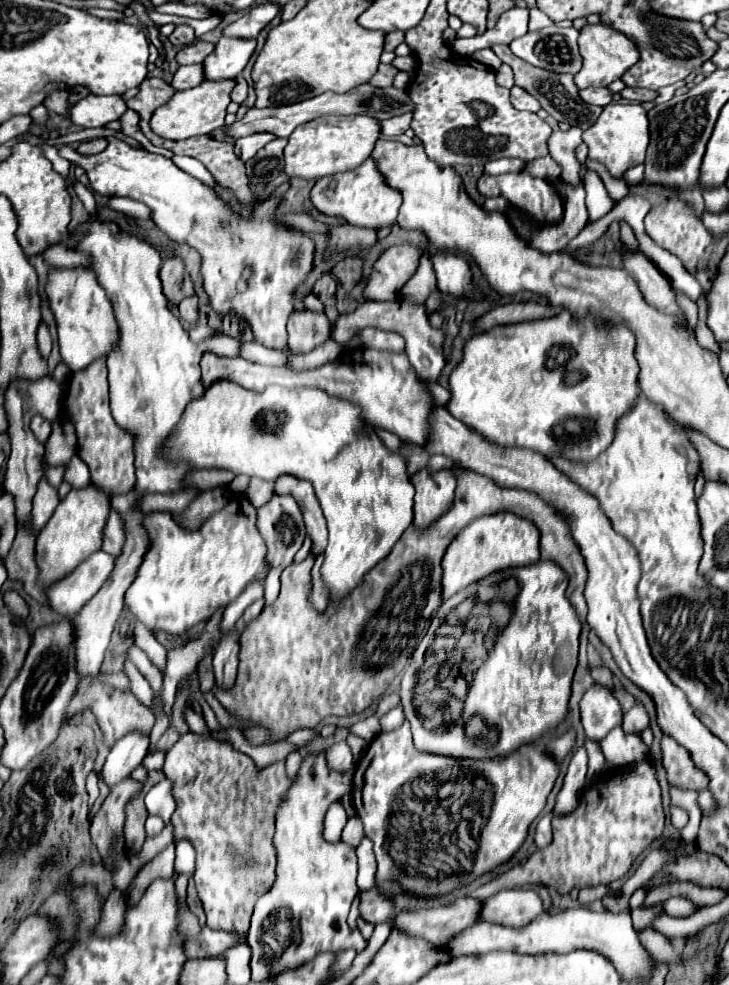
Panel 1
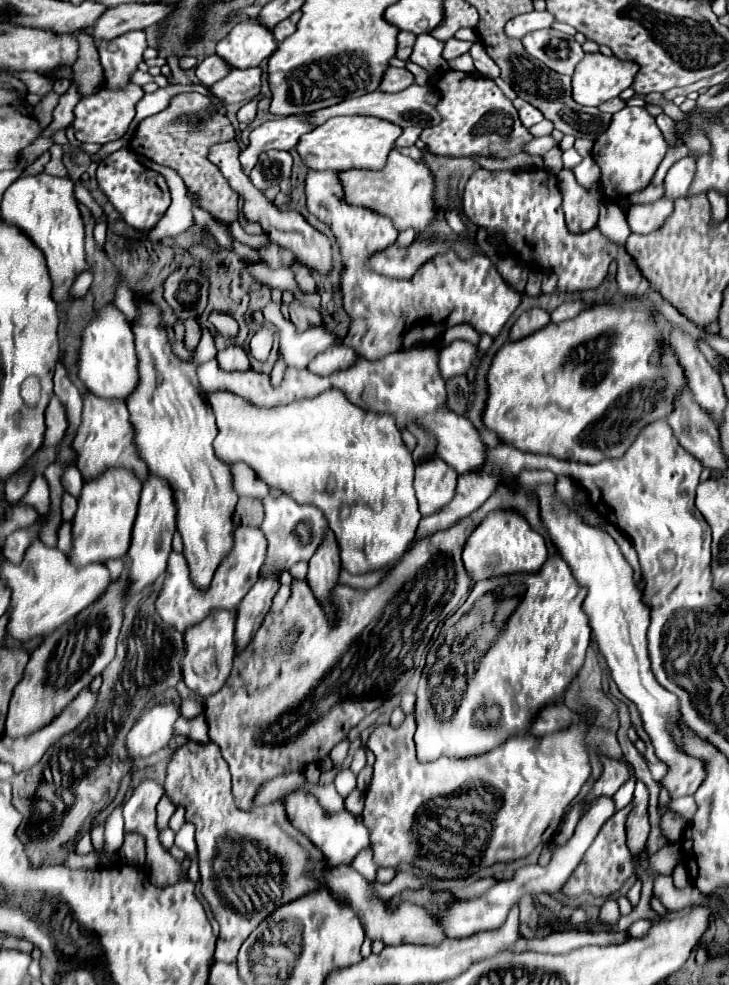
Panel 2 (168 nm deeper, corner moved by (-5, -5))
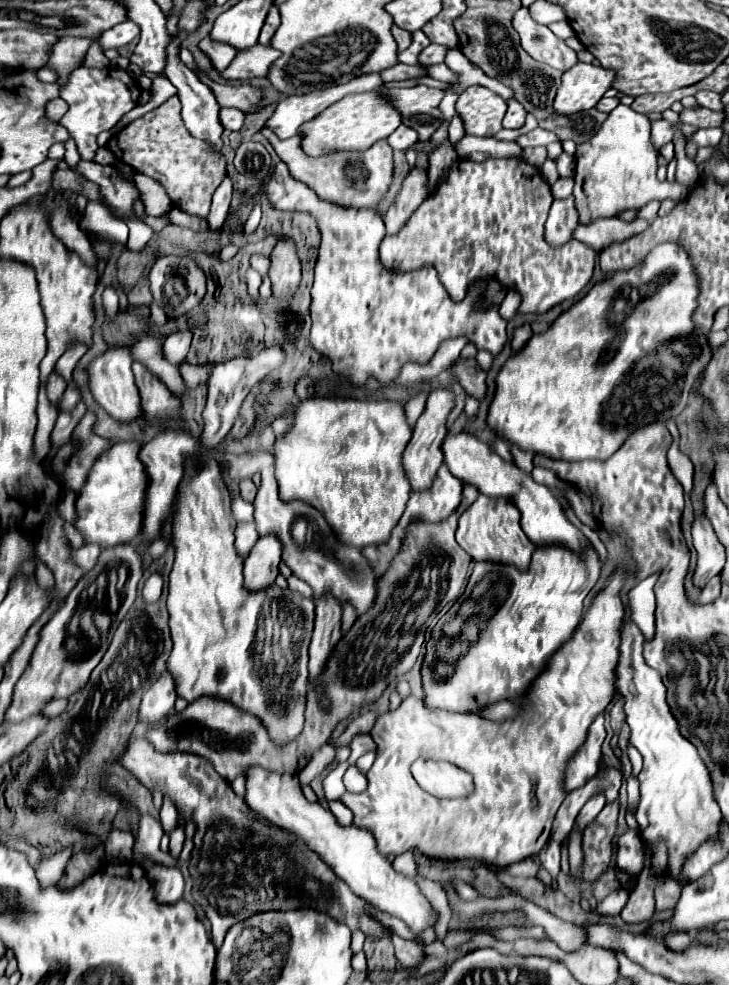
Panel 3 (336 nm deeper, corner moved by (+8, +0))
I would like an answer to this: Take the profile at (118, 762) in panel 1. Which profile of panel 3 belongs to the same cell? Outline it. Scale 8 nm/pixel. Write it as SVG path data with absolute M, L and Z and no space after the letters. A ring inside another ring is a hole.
M169 673L161 675L159 681L143 695L141 707L139 707L139 721L147 723L147 725L155 725L159 721L163 721L169 711L173 709L175 703L175 683L173 677Z

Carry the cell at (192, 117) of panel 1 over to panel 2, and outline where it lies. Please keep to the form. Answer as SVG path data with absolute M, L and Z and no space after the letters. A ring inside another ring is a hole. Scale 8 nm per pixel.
M260 66L246 68L246 70L234 68L226 78L216 82L210 92L212 92L212 98L216 98L216 102L228 104L228 102L252 100L254 96L258 96L260 86L262 86Z

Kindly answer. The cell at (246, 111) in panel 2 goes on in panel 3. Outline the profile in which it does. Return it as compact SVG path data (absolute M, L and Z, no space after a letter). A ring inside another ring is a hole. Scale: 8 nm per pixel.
M225 107L225 109L221 109L219 119L221 119L221 123L223 123L223 127L225 127L225 129L229 129L229 131L237 131L237 129L241 129L241 125L243 125L245 113L243 113L241 109Z

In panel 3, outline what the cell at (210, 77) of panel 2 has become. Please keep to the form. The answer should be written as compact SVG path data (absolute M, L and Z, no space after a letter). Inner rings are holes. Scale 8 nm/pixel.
M205 37L205 39L199 43L199 49L209 57L209 61L213 63L213 67L215 67L217 71L227 69L227 65L229 65L229 63L233 61L233 57L237 55L237 49L233 49L231 45L211 41L209 37Z

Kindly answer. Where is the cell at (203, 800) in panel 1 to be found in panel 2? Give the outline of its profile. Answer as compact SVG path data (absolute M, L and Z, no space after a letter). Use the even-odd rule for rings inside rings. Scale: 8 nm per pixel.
M188 740L172 754L166 768L164 794L174 804L184 806L186 820L196 826L202 894L220 924L220 938L216 944L218 962L236 962L242 942L266 916L284 906L284 902L294 902L318 888L326 888L336 896L336 900L356 910L366 936L384 942L384 946L436 944L444 940L444 934L428 922L426 914L420 914L420 910L410 902L398 902L392 906L382 900L374 892L372 884L350 864L330 868L326 856L316 850L300 830L292 828L286 820L284 806L278 800L262 808L240 810L232 798L228 764L214 742L200 744ZM218 880L238 886L238 898L242 904L238 904L236 898L222 898L216 888ZM244 902L248 902L248 906L244 906ZM240 908L248 910L248 916L244 916Z

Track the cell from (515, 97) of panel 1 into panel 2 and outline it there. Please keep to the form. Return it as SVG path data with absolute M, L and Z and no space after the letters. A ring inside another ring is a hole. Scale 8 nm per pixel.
M516 98L516 100L514 100L514 108L518 110L520 120L522 120L522 124L524 124L526 128L530 128L530 126L534 126L534 124L538 124L538 122L544 120L544 116L540 114L540 110L536 110L532 104L524 102L522 98Z

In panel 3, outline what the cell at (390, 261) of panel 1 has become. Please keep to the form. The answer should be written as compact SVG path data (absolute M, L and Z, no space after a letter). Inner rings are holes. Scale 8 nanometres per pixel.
M277 163L273 179L267 185L267 195L273 203L273 207L289 211L289 209L305 209L315 221L321 231L321 245L319 245L319 257L315 265L315 283L311 289L311 345L327 355L331 359L333 371L347 375L355 385L363 385L369 375L377 377L381 383L387 383L393 379L399 369L407 361L415 363L427 363L433 353L437 351L439 343L451 337L465 335L469 341L473 341L479 349L487 349L491 355L499 353L503 343L507 341L507 321L499 315L499 305L481 305L485 281L475 281L473 287L467 291L463 301L453 301L449 293L443 289L441 281L437 279L437 273L431 265L425 265L417 271L407 273L395 273L387 271L377 257L377 247L381 243L381 237L385 237L385 225L377 211L363 211L363 209L347 209L339 207L335 203L323 201L309 189L309 185L303 185L301 181L295 181L287 169L287 165Z

